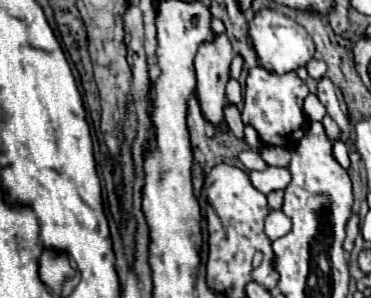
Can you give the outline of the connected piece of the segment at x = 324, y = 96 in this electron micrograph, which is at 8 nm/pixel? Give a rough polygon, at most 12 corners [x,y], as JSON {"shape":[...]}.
{"shape":[[323,76],[317,96],[325,104],[327,114],[343,130],[347,142],[349,120],[339,108],[335,84]]}

